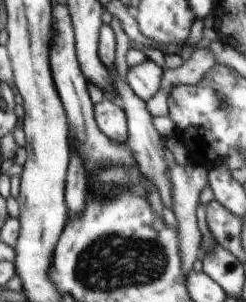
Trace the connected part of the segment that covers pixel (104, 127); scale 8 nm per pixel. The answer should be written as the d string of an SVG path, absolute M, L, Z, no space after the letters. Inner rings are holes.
M104 98L102 102L94 105L96 122L106 136L115 141L127 143L128 117L125 110L115 101Z

